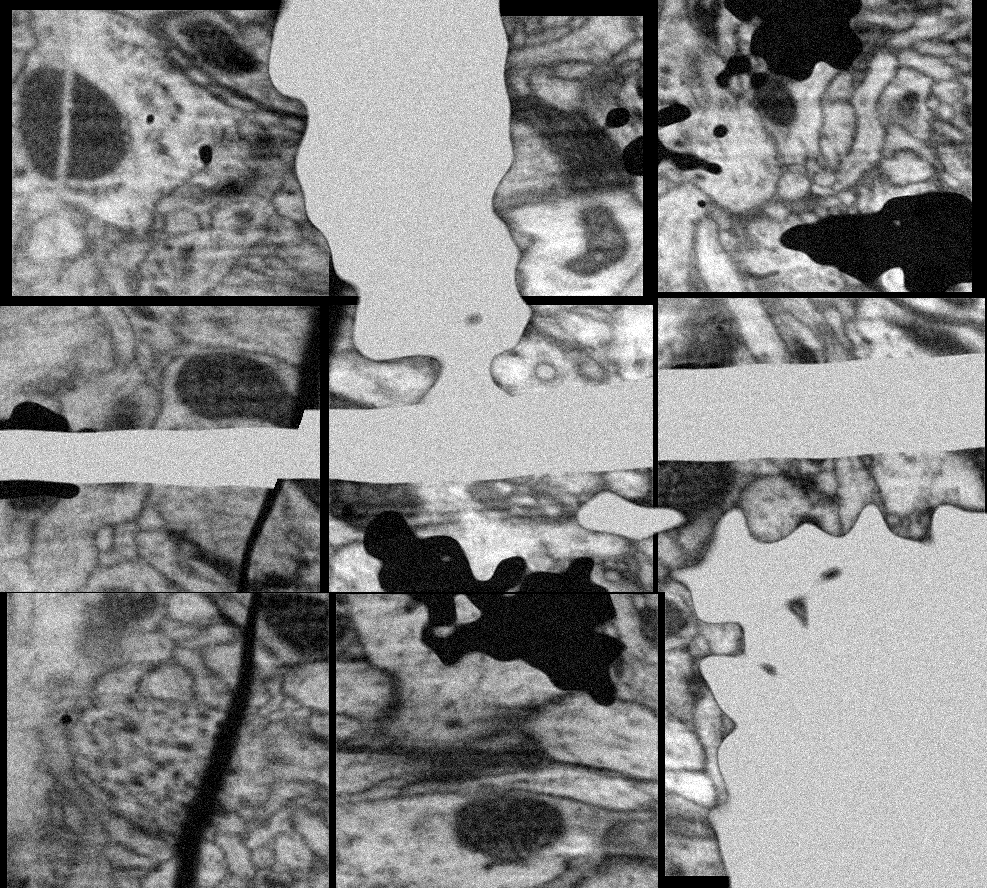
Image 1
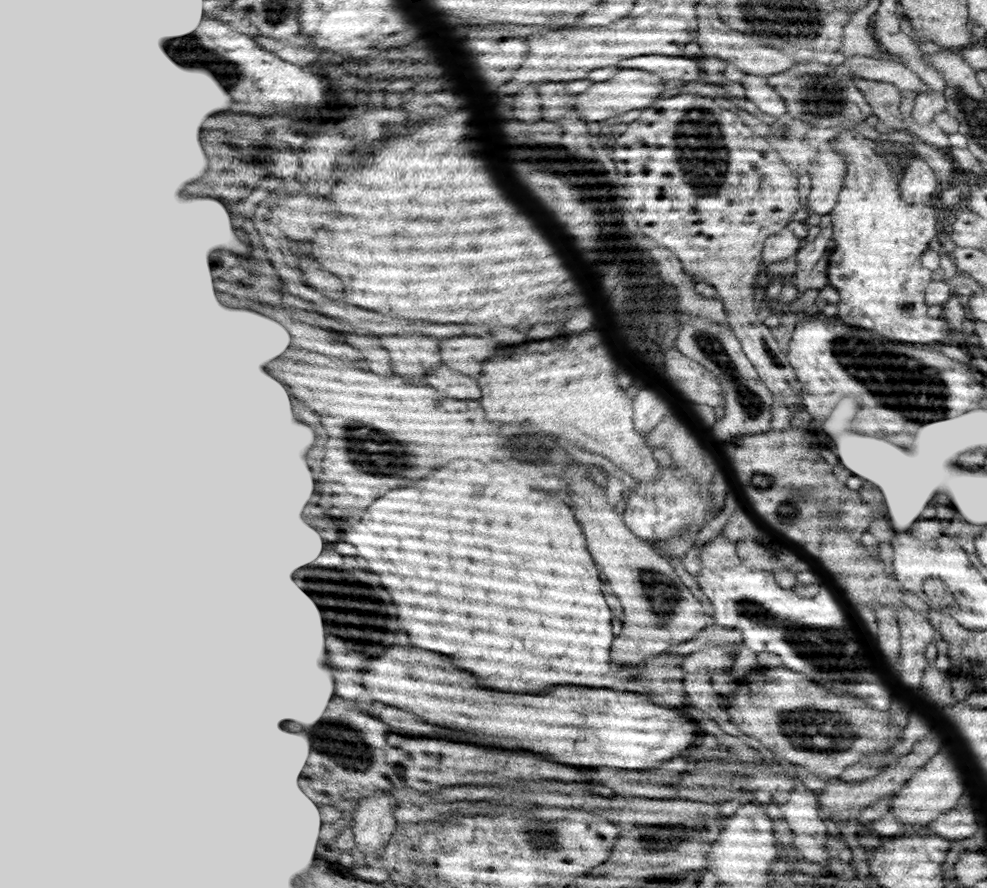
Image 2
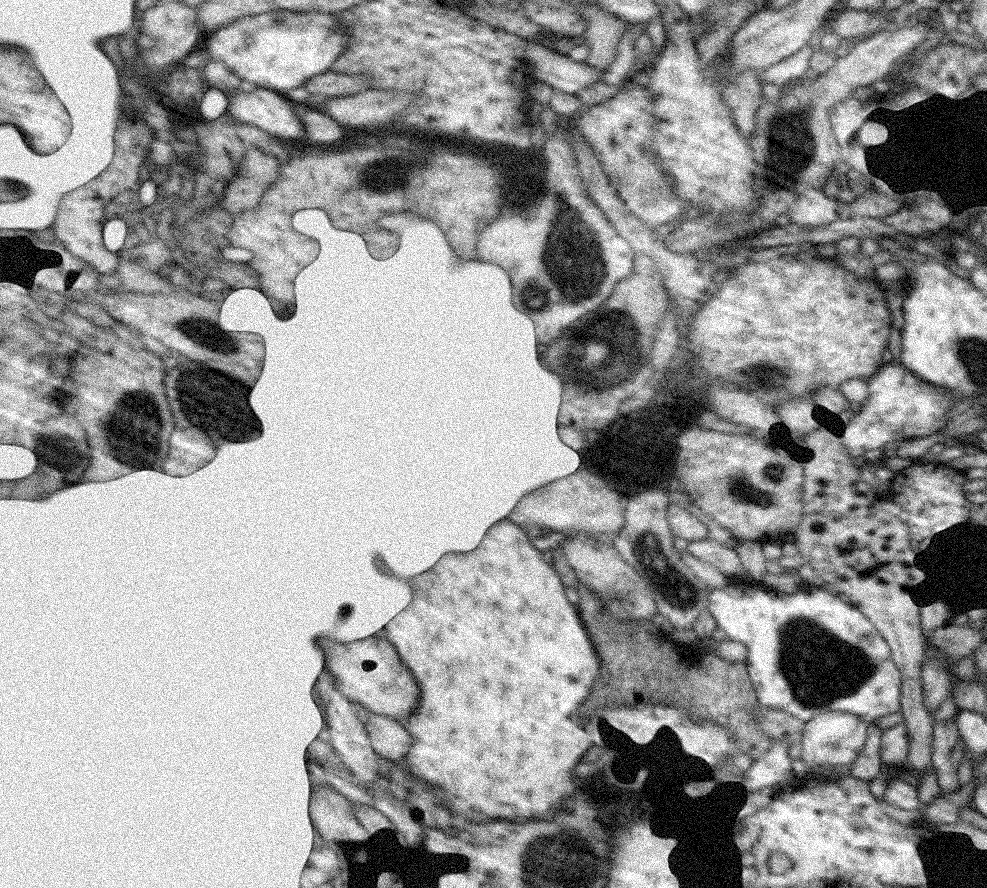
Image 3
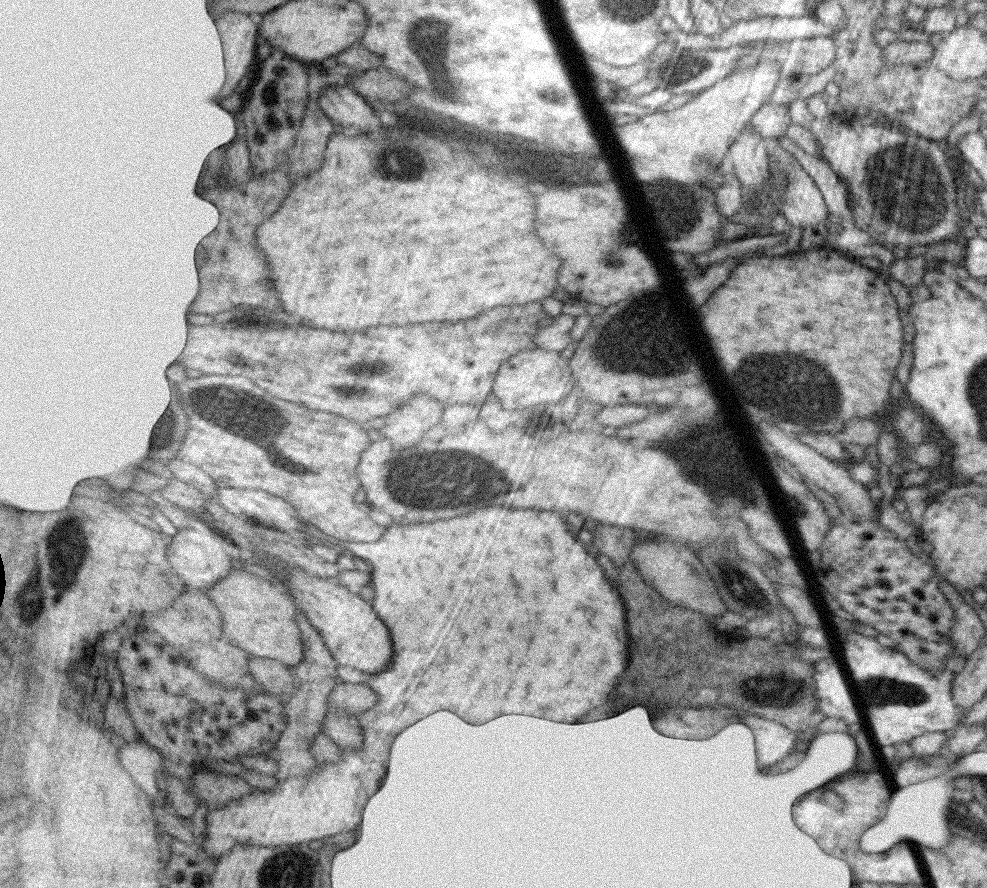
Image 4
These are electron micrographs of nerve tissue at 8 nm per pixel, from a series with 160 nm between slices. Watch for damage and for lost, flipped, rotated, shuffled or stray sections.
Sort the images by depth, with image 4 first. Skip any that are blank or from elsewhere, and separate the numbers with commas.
4, 3, 1, 2

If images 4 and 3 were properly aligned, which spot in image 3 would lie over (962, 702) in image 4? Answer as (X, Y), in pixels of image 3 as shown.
(934, 671)

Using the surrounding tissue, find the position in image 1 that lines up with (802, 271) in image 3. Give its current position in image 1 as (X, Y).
(786, 215)

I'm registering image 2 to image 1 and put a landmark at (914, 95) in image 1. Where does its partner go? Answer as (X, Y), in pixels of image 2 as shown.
(925, 124)

